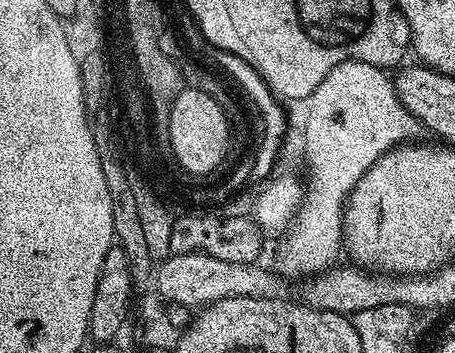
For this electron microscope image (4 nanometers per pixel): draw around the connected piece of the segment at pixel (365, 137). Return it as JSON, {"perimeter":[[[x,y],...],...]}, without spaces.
{"perimeter":[[[347,60],[334,66],[309,98],[310,123],[307,125],[307,135],[304,139],[306,148],[302,154],[308,162],[310,176],[306,179],[299,210],[289,224],[287,232],[283,233],[281,240],[284,241],[280,244],[280,253],[276,256],[276,264],[274,263],[275,271],[285,278],[310,278],[335,263],[334,258],[343,243],[344,203],[357,184],[358,178],[386,151],[408,139],[421,139],[421,134],[424,134],[423,124],[415,120],[397,98],[393,79],[383,69],[370,66],[361,60]]]}

